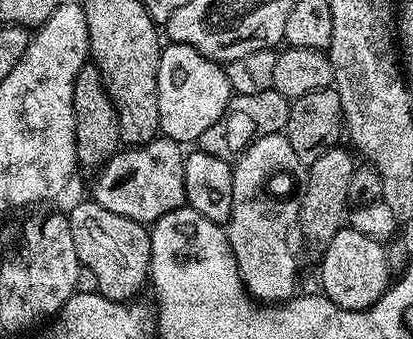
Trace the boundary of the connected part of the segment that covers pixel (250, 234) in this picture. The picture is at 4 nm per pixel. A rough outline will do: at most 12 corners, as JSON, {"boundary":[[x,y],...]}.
{"boundary":[[285,132],[253,141],[232,168],[224,228],[259,303],[295,296],[298,201],[270,173],[301,174]]}

